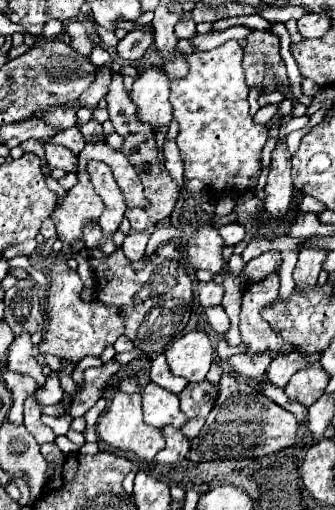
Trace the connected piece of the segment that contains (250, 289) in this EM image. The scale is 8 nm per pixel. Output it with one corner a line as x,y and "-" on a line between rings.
278,275
266,277
258,283
248,283
242,297
240,311
240,333
244,343
248,345
248,355
256,357
264,351
274,351
276,355
290,355
294,351
292,343
282,339
278,331
274,331
268,321
262,317
264,307
272,307
278,299
280,279

